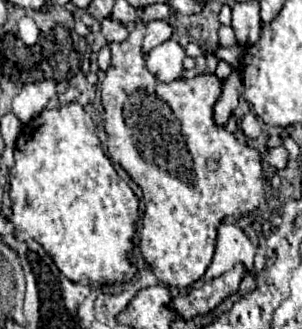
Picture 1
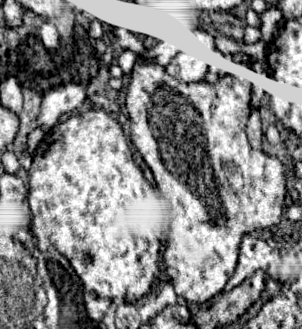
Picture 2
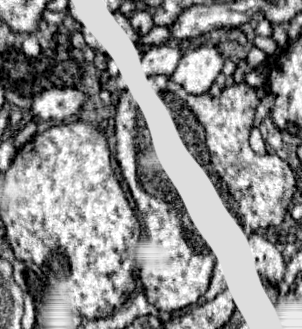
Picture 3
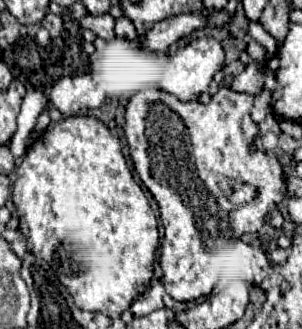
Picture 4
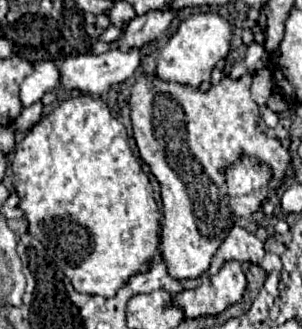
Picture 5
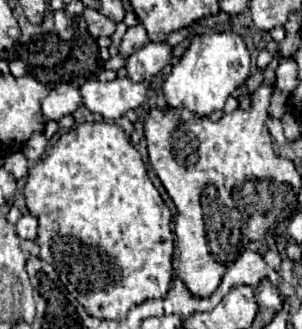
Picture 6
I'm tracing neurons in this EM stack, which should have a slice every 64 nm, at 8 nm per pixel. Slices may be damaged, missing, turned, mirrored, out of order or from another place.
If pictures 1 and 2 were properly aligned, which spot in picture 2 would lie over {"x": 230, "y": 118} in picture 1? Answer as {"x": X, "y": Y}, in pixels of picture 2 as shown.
{"x": 251, "y": 127}

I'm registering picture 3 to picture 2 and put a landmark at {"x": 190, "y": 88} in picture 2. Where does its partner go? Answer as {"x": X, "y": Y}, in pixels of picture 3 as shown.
{"x": 193, "y": 99}

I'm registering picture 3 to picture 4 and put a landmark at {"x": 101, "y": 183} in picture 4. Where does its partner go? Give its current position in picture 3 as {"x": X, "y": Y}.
{"x": 89, "y": 189}

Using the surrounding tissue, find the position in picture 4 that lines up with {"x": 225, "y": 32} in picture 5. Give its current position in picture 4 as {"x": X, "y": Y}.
{"x": 224, "y": 47}

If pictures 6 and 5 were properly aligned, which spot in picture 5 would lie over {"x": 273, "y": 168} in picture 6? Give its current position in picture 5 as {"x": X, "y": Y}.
{"x": 260, "y": 142}

